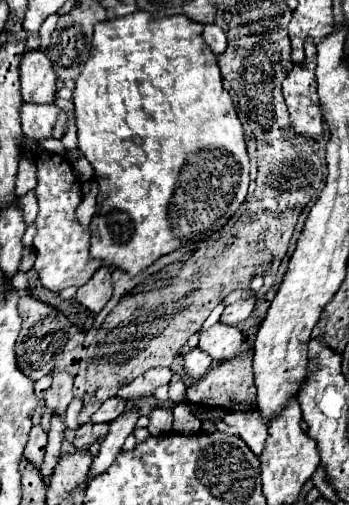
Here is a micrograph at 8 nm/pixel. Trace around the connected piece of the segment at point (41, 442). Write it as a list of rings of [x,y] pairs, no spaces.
[[[34,425],[32,431],[30,431],[26,449],[24,449],[24,457],[32,465],[40,467],[42,465],[42,457],[44,457],[44,449],[46,449],[46,431],[42,429],[42,425]]]

